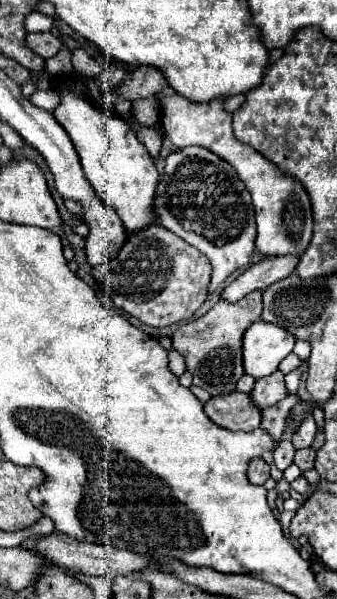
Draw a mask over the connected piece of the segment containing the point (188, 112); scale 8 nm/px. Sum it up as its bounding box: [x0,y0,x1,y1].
[160,95,312,259]

